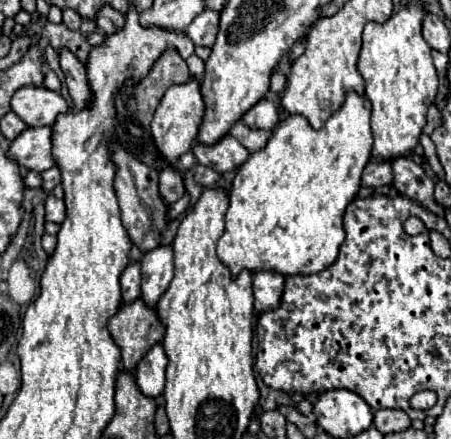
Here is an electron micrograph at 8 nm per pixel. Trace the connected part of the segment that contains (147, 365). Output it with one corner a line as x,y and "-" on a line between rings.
155,345
135,369
135,383
143,395
157,397
163,393
165,367
167,367
167,355
161,345

